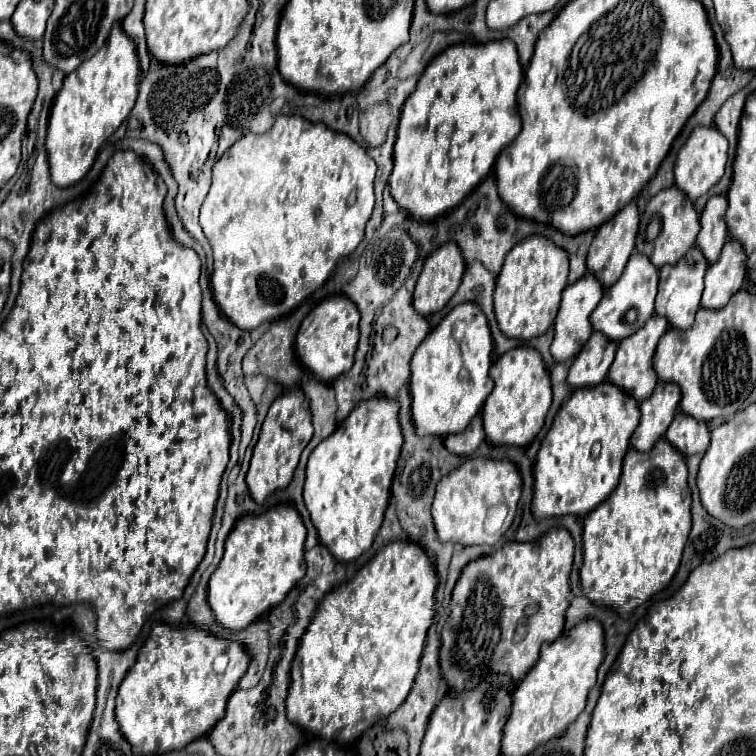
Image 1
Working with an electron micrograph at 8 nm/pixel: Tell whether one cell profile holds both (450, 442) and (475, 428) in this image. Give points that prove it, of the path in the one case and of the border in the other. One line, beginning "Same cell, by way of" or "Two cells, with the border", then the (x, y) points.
Same cell, by way of (466, 436)

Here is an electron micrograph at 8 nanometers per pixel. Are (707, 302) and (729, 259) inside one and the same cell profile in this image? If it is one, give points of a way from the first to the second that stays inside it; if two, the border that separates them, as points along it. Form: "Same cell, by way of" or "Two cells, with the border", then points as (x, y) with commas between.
Same cell, by way of (709, 291)

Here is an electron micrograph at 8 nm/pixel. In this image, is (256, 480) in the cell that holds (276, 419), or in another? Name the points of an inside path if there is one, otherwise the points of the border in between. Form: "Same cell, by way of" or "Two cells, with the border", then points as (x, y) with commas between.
Same cell, by way of (275, 444), (259, 477)

